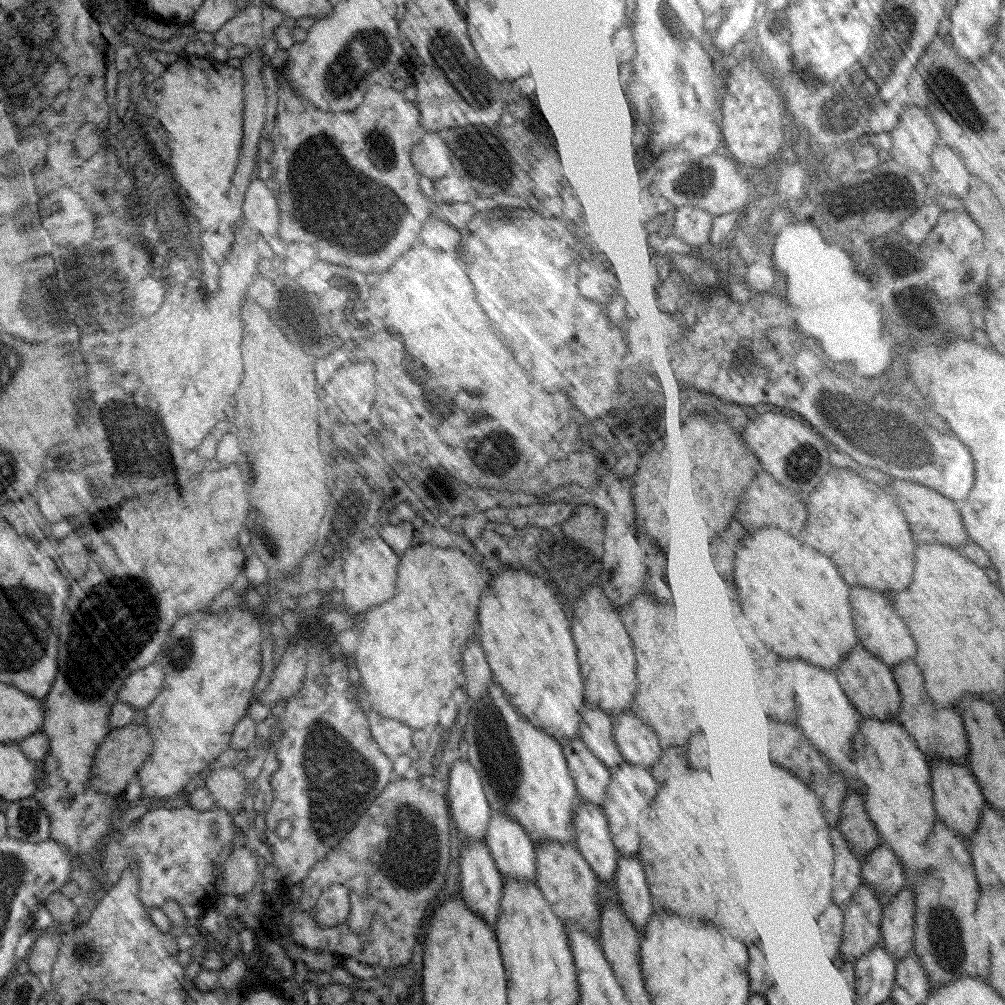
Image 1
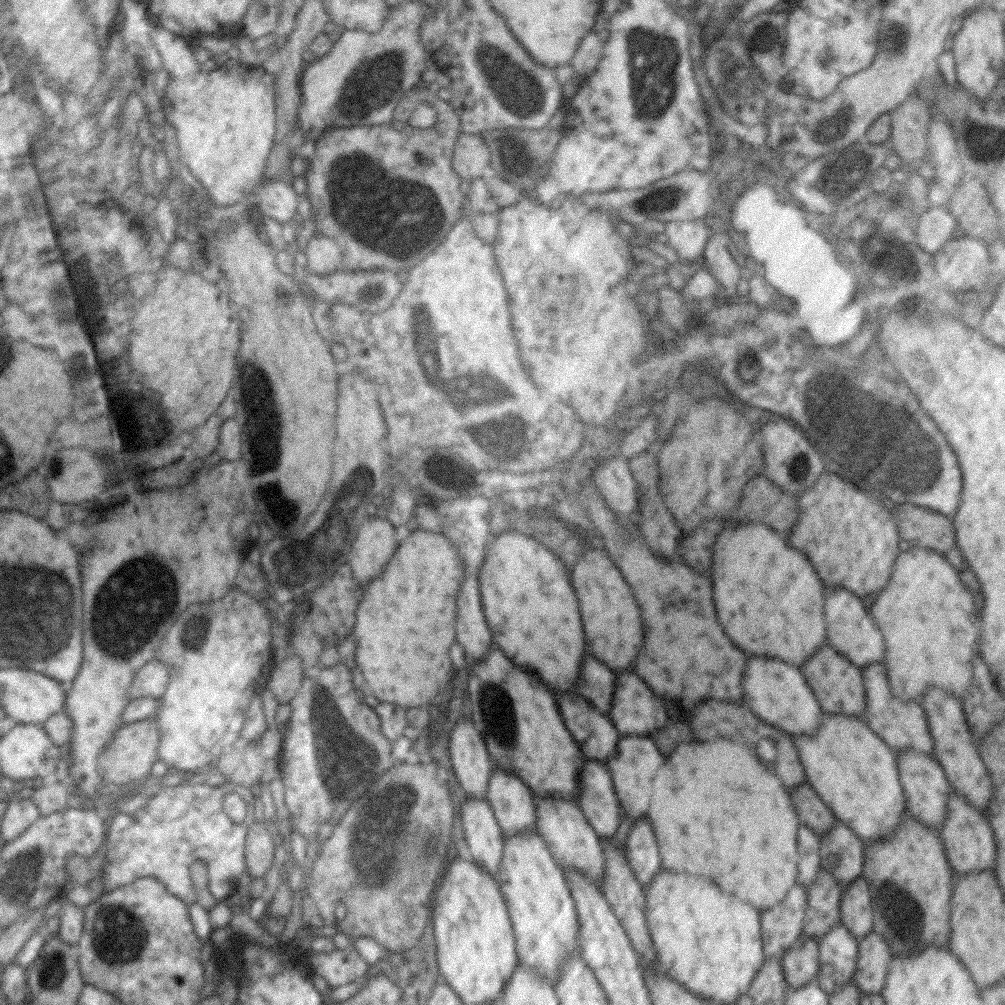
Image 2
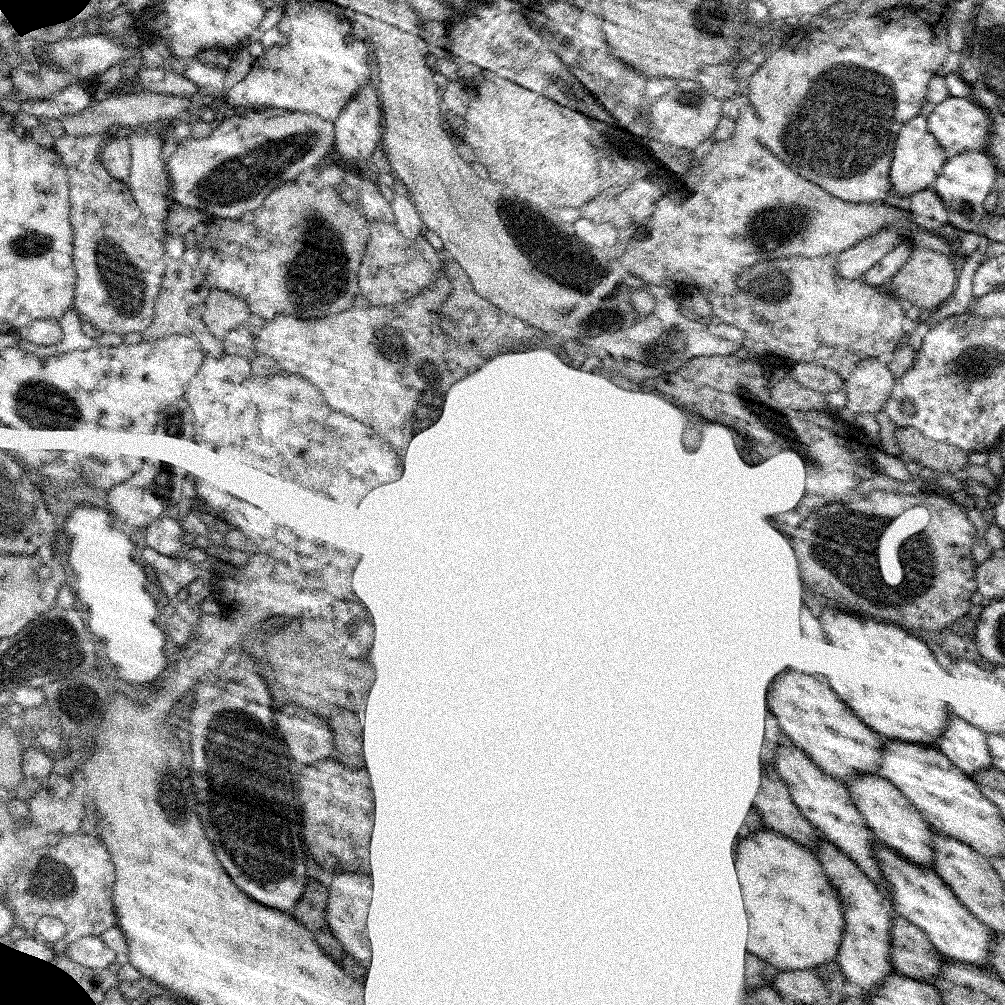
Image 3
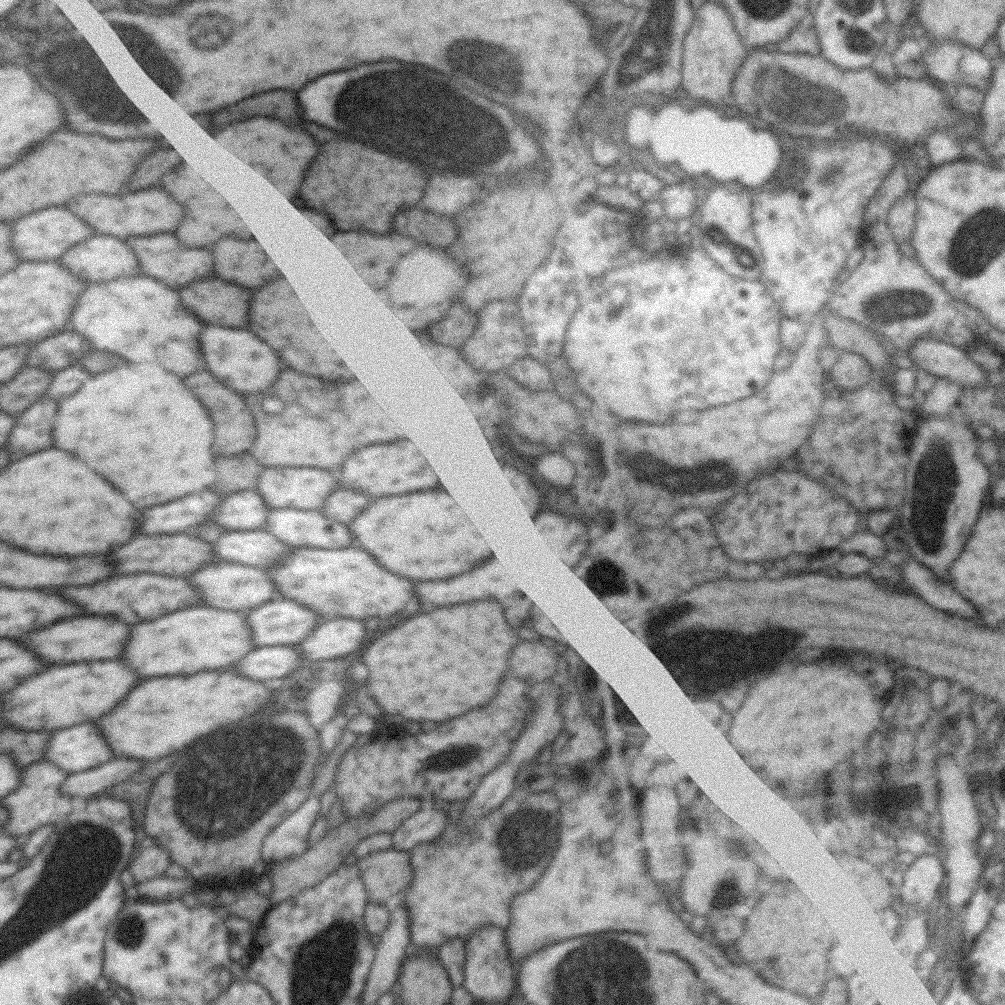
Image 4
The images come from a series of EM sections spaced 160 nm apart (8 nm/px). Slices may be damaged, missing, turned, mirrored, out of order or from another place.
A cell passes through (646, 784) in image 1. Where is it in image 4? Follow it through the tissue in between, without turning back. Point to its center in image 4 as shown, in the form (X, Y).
(245, 510)

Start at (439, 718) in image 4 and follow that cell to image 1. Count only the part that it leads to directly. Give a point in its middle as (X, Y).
(409, 662)

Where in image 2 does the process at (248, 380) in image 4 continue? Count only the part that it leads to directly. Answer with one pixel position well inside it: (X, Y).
(779, 693)

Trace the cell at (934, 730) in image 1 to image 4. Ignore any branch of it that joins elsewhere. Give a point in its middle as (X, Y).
(165, 258)

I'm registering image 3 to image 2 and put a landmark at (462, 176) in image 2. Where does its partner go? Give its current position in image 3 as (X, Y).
(248, 318)

